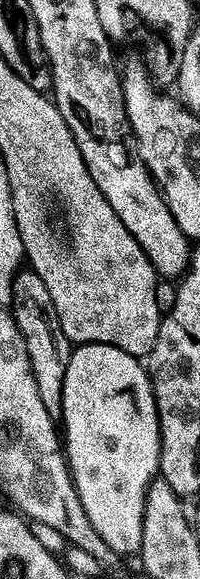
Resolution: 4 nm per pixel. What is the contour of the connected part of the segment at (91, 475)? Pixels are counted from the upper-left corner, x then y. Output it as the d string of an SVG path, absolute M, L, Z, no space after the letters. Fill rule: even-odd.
M83 342L72 350L71 358L67 363L65 378L65 406L61 410L61 421L64 424L64 440L72 475L78 489L78 495L84 504L88 519L96 525L96 530L112 550L121 555L139 552L142 541L142 519L144 518L144 505L146 487L152 475L160 468L160 424L157 417L157 405L154 403L154 393L151 390L148 370L145 364L125 349L114 347L112 344L94 344Z

